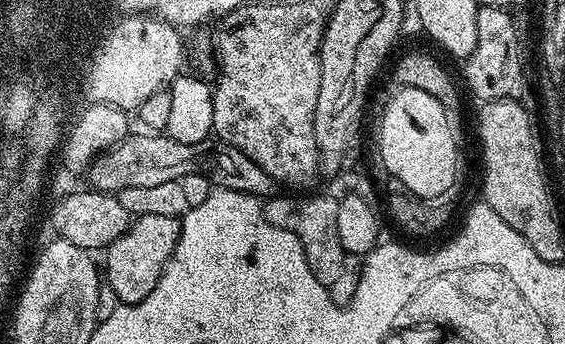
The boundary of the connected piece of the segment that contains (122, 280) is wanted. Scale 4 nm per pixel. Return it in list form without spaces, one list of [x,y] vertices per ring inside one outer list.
[[[171,216],[134,217],[130,221],[127,232],[119,236],[104,251],[103,278],[107,290],[117,297],[118,303],[130,306],[142,302],[159,284],[159,276],[167,264],[167,260],[175,252],[175,244],[181,235],[181,218]]]

